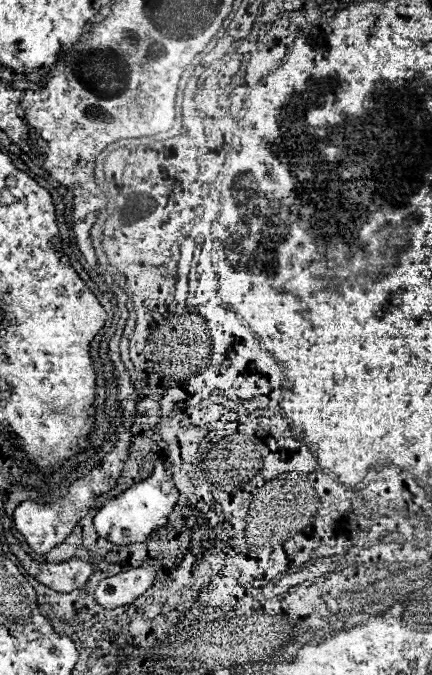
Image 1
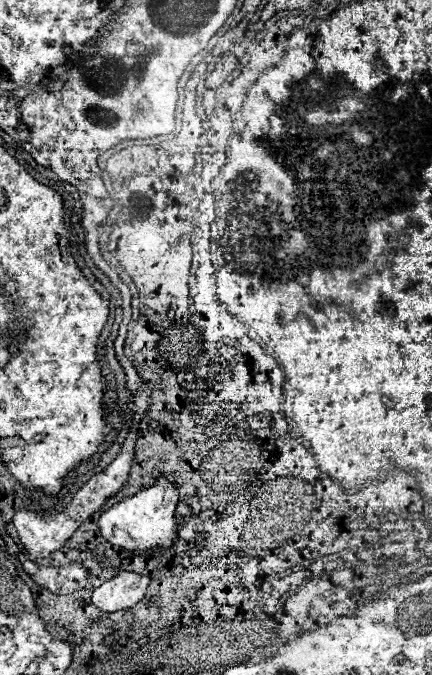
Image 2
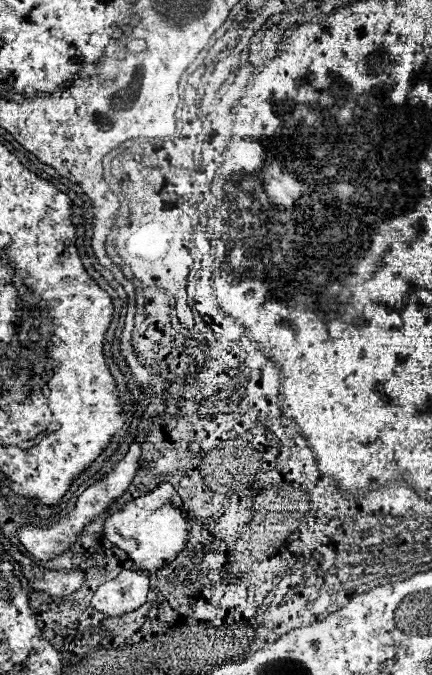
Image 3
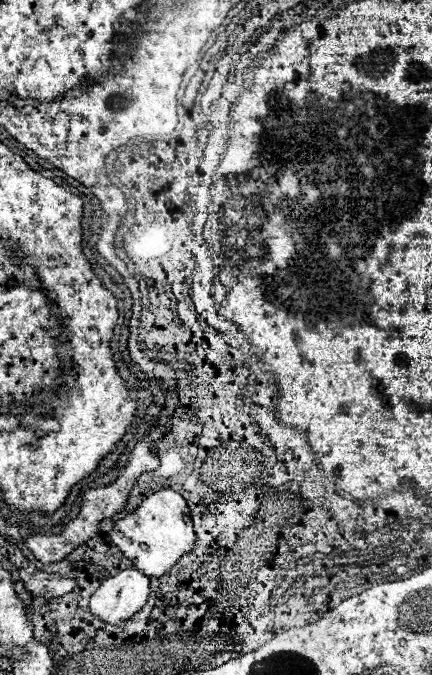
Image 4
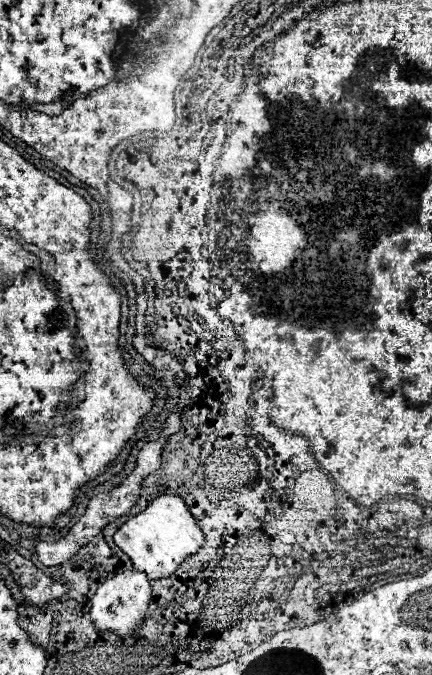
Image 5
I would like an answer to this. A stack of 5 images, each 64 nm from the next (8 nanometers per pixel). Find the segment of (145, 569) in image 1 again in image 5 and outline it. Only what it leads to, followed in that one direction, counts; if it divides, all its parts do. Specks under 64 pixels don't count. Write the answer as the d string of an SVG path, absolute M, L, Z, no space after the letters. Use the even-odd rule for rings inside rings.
M128 570L128 572L122 572L118 576L106 580L104 584L100 584L100 588L96 590L96 594L92 598L90 620L94 622L94 626L98 630L114 632L120 638L130 638L130 636L134 636L136 626L144 620L150 600L152 600L152 596L150 596L148 578L142 572Z

